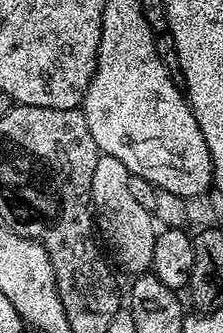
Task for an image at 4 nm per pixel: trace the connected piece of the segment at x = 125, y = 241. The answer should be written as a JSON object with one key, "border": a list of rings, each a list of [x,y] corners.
{"border":[[[100,153],[97,168],[93,168],[93,188],[91,189],[91,205],[93,221],[101,235],[102,241],[111,245],[115,253],[114,261],[124,266],[131,276],[142,276],[151,268],[153,260],[153,244],[157,233],[156,218],[152,211],[141,208],[129,188],[131,179],[129,168],[117,160],[117,156]]]}

